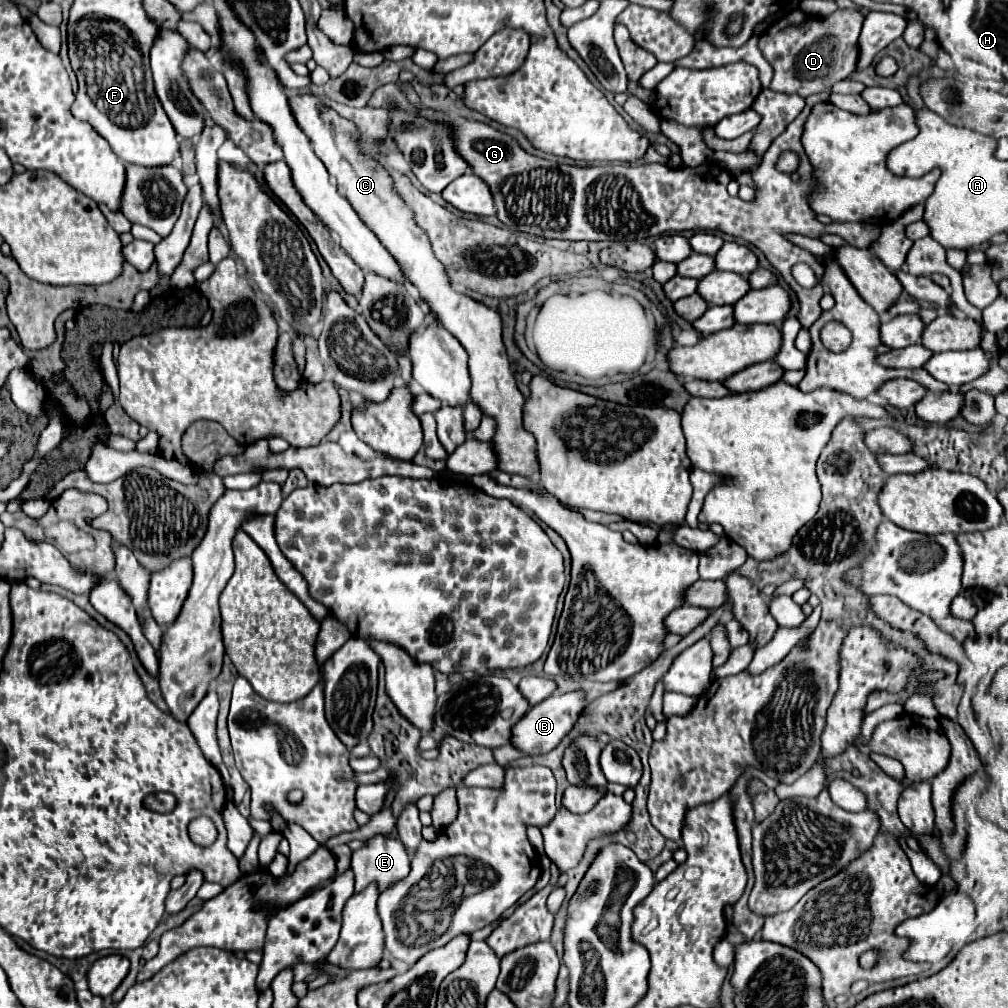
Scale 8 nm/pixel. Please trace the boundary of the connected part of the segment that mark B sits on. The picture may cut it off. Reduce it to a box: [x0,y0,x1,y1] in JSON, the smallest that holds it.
[512,689,586,755]

